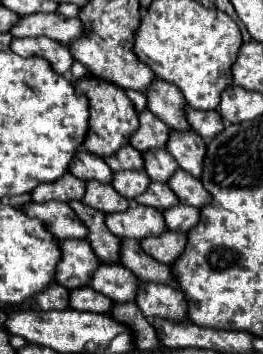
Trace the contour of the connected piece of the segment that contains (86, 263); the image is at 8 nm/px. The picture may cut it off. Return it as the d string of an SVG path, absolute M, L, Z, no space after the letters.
M58 240L58 244L60 242L62 260L58 262L58 276L54 276L54 280L70 290L86 286L100 260L94 256L88 240Z

